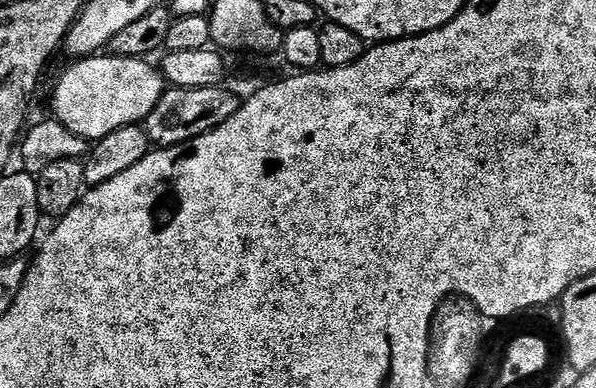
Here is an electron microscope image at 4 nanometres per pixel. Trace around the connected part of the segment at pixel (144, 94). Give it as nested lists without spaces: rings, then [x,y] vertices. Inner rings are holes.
[[[94,56],[70,61],[69,67],[57,78],[53,86],[53,110],[56,121],[64,124],[75,136],[86,140],[96,140],[111,136],[115,128],[136,126],[144,123],[146,116],[159,104],[165,94],[167,83],[158,67],[152,61],[143,58],[114,58],[112,56]]]

